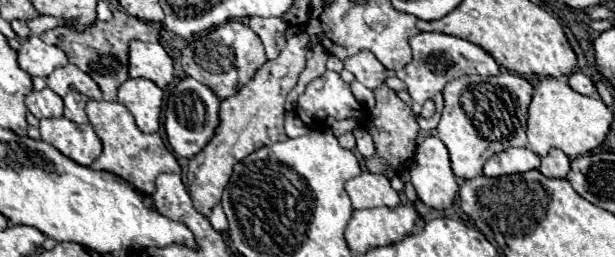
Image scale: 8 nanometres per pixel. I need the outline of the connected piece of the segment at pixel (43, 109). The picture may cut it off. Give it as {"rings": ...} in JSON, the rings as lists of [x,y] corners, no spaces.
{"rings":[[[42,89],[42,91],[32,91],[26,97],[26,107],[28,111],[36,117],[36,119],[44,119],[44,117],[60,117],[64,111],[64,101],[58,93],[54,93],[52,89]]]}

